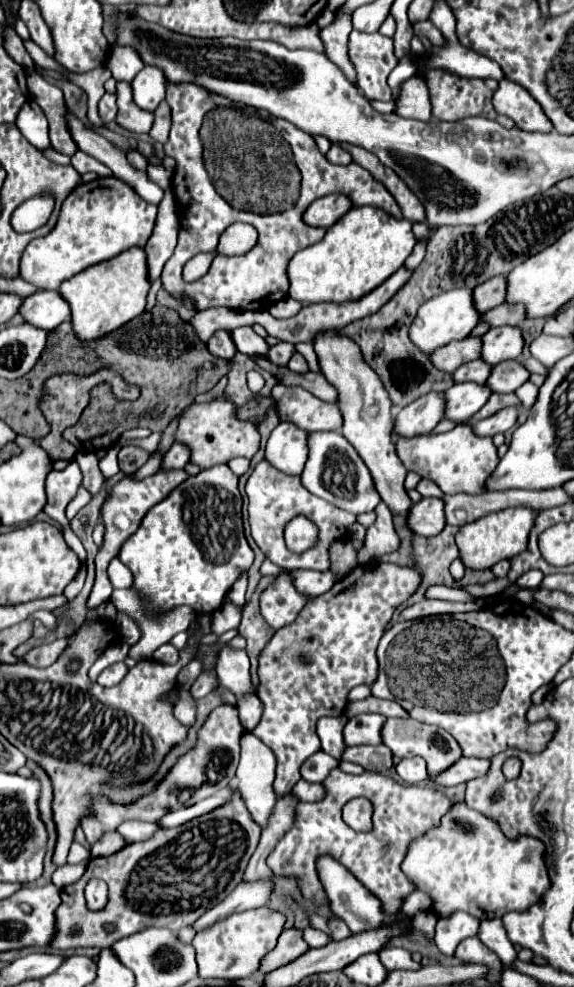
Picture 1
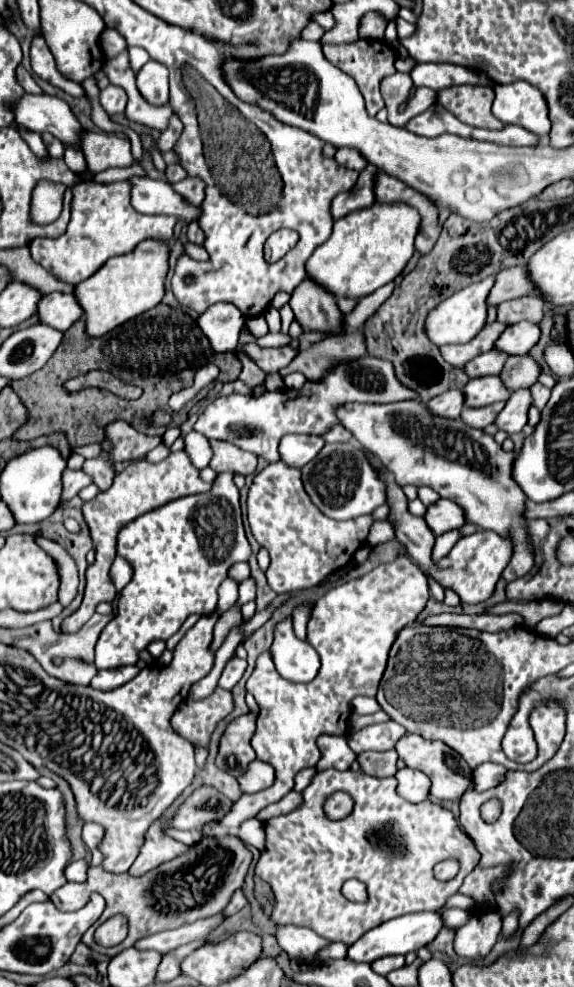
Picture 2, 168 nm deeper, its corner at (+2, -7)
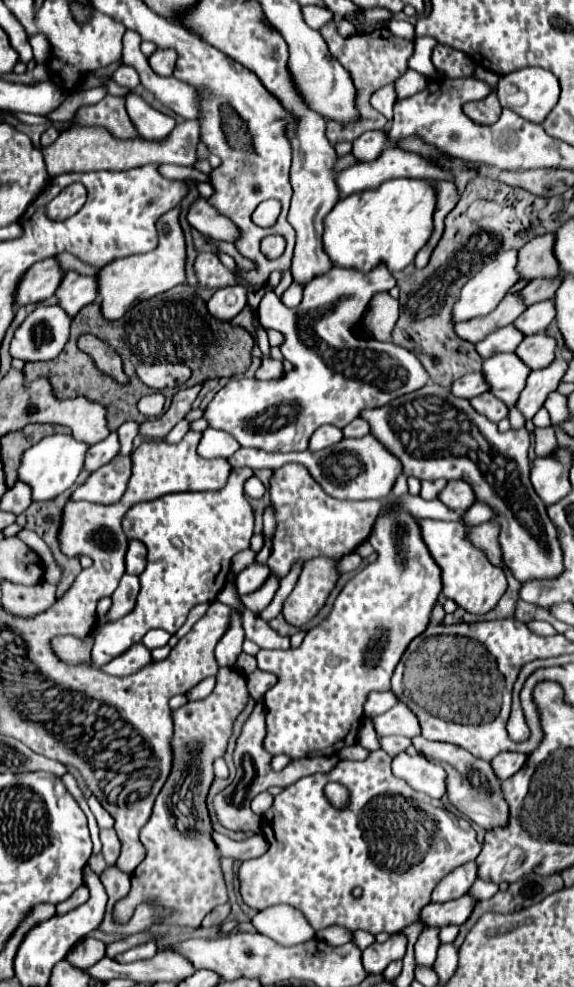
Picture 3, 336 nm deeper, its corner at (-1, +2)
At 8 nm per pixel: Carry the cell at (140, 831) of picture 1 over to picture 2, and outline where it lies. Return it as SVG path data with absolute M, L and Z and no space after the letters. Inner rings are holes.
M165 828L163 830L167 836L171 836L173 840L177 840L177 842L183 842L183 844L191 844L191 842L195 842L195 836L191 836L191 832L187 832L187 830L175 830L175 828Z

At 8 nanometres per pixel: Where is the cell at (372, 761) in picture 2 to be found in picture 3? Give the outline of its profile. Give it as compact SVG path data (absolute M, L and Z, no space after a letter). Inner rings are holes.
M388 735L388 737L382 737L380 739L380 745L382 745L382 749L390 755L390 757L394 757L396 753L400 753L400 751L404 751L406 747L410 747L412 745L412 741L408 739L408 737L400 737L400 735Z

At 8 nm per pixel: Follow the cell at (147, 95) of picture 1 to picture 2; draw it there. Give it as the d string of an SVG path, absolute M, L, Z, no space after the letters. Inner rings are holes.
M149 60L137 74L137 88L141 96L153 104L163 106L169 100L169 84L167 84L167 68L161 62Z

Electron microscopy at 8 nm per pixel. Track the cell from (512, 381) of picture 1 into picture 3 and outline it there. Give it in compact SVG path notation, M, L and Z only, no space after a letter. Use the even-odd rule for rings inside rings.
M546 333L526 335L516 353L518 357L522 357L522 361L526 361L526 365L530 365L530 369L542 369L554 361L556 339Z

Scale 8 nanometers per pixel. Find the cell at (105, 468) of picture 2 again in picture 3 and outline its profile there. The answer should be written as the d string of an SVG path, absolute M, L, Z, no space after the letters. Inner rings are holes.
M126 421L120 429L118 429L118 435L120 435L120 453L122 455L126 455L126 453L130 453L132 451L132 441L134 441L134 437L138 435L138 429L140 429L140 423L136 423L136 421Z

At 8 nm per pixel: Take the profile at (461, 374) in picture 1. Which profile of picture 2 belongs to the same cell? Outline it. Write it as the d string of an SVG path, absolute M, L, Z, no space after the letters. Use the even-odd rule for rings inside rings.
M489 350L487 354L479 354L479 358L473 358L471 362L467 362L463 370L469 378L493 376L493 374L499 374L499 370L503 370L505 360L507 360L505 354L499 354L497 350Z

